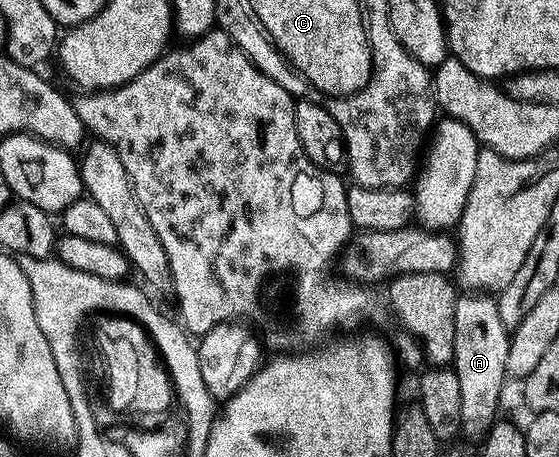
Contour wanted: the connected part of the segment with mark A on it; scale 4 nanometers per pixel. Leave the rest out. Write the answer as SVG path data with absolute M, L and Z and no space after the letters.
M467 292L456 297L453 328L453 369L461 387L459 429L462 437L482 440L497 421L495 413L499 410L503 382L508 381L505 356L509 356L509 332L505 324L501 324L498 301L483 292Z

